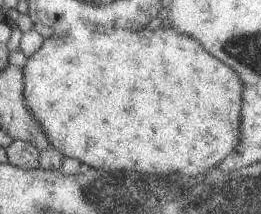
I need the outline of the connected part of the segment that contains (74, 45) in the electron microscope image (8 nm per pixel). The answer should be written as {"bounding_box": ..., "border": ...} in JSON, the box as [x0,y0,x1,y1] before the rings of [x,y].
{"bounding_box":[22,29,244,177],"border":[[[156,29],[156,31],[110,31],[110,33],[94,33],[76,41],[70,35],[44,40],[42,45],[28,57],[28,63],[22,69],[24,105],[32,113],[32,117],[42,127],[46,139],[53,148],[61,151],[66,157],[79,159],[84,167],[97,168],[98,170],[140,171],[146,175],[170,175],[182,173],[188,177],[204,175],[212,167],[216,167],[230,151],[240,143],[240,107],[242,107],[242,91],[244,85],[236,71],[226,67],[222,61],[216,61],[210,53],[202,49],[202,45],[188,37],[180,35],[170,29]]]}

